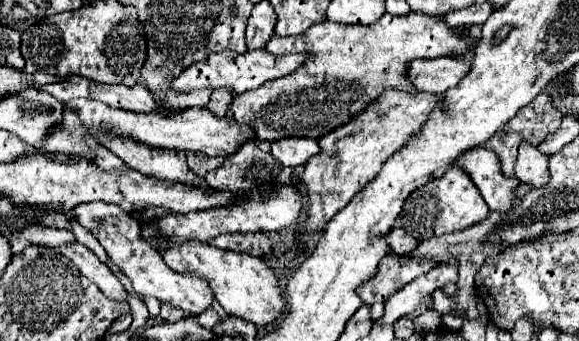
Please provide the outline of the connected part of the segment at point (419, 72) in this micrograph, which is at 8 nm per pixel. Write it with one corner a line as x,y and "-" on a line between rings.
447,57
415,59
407,67
407,77
419,91
443,95
463,79
469,67
469,61
457,61

